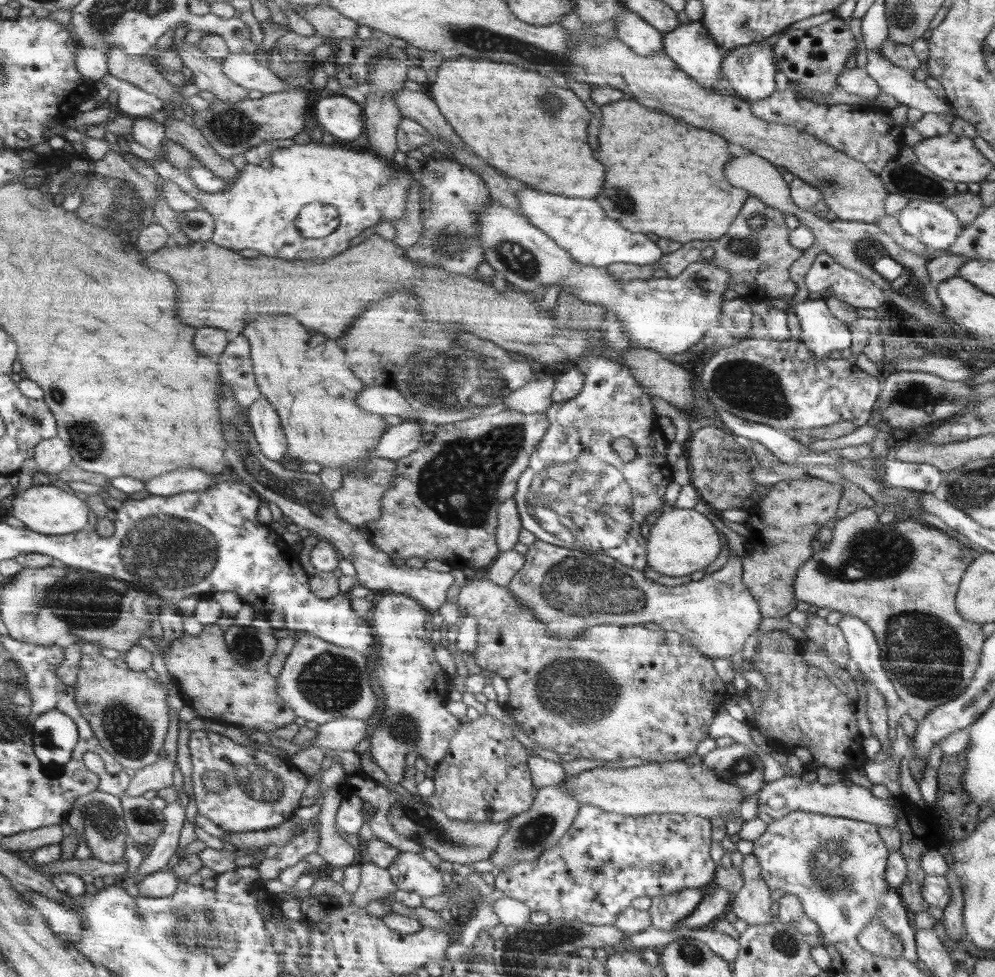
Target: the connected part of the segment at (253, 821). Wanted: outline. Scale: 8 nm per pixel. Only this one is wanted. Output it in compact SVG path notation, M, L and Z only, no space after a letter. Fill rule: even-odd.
M198 730L192 732L189 744L193 762L193 781L197 796L194 810L212 820L216 825L228 832L240 833L272 829L287 822L300 808L300 798L308 784L308 776L298 770L280 755L267 754L256 749L237 744L226 734Z

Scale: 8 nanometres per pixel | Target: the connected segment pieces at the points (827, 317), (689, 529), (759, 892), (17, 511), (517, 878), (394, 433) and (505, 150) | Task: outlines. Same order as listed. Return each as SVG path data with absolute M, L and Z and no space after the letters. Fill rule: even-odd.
M811 297L794 309L802 328L798 342L816 358L816 362L830 358L834 350L848 352L848 346L851 346L848 327L830 312L824 299Z
M668 508L650 526L646 541L647 565L658 575L686 576L712 564L720 552L720 538L712 522L692 508Z
M753 853L744 855L740 868L744 884L732 898L731 911L737 918L745 920L749 925L765 925L772 922L770 914L771 892L768 892L768 885L762 876L761 865Z
M32 486L25 492L16 495L8 503L10 514L24 522L28 528L46 535L66 535L80 532L89 527L90 505L79 498L76 493L70 494L58 486Z
M592 804L581 805L570 829L552 848L532 862L518 862L490 881L505 896L520 900L531 911L545 912L551 919L578 919L594 925L614 925L618 915L639 896L662 896L686 888L702 888L712 882L716 862L710 858L710 822L693 814L623 816L603 812Z
M403 420L398 425L392 425L378 441L374 455L386 460L404 458L421 446L424 432L422 422L418 420Z
M458 58L444 62L437 70L438 78L433 78L425 89L438 105L442 116L458 132L458 136L472 146L474 154L482 156L484 162L502 170L504 174L518 178L538 190L546 190L554 195L592 198L602 192L604 186L604 166L594 160L592 150L586 140L586 128L592 114L586 110L582 100L566 90L556 88L546 90L548 80L530 70L522 70L514 64L498 64L486 58ZM546 100L560 102L558 110L548 110Z

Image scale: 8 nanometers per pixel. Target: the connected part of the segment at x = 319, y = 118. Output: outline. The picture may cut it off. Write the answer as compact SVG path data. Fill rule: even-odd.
M330 94L316 101L312 106L312 118L324 132L340 140L354 140L360 136L365 123L360 106L342 94Z

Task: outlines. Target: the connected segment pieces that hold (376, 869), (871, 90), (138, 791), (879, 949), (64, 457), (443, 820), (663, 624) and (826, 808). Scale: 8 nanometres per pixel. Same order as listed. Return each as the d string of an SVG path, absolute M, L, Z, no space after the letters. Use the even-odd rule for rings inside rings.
M360 863L360 884L354 899L366 906L371 900L387 898L396 892L396 884L387 869L374 863Z
M862 67L844 68L838 76L838 83L840 83L842 90L857 94L868 106L871 106L873 101L880 96L880 85Z
M162 755L157 764L136 772L125 794L132 797L141 797L150 790L159 792L162 789L174 786L179 770L178 767L178 760L174 760L172 756Z
M874 918L860 934L861 946L868 952L876 955L886 955L886 957L900 957L902 944L896 934L886 930L878 918Z
M60 436L42 441L36 449L35 461L42 470L52 474L62 474L75 464L70 446Z
M412 795L410 798L400 797L390 807L386 821L400 836L408 840L417 841L422 847L434 850L442 860L450 861L455 865L471 864L479 860L489 859L498 848L502 836L505 835L509 820L504 823L468 823L460 820L451 820L427 803L425 797Z
M537 538L524 554L522 568L506 587L549 627L550 636L572 640L594 625L658 624L662 631L674 631L690 639L710 658L728 658L742 650L746 638L760 625L761 606L742 584L742 562L728 548L729 560L714 574L677 586L666 586L601 551L572 550Z
M801 776L782 777L780 779L764 783L758 791L758 817L767 823L786 816L794 810L805 810L828 816L838 816L860 820L876 826L900 827L902 819L898 818L894 811L894 796L880 799L872 795L868 788L852 784L850 787L842 782L822 785L817 780L808 783Z

